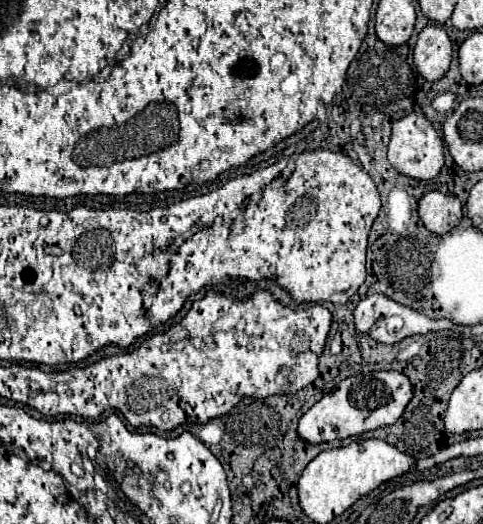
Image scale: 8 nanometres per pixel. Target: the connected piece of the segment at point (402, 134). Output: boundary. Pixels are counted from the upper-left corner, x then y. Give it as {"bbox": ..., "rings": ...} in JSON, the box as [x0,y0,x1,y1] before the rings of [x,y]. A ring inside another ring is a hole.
{"bbox":[389,112,445,180],"rings":[[[413,112],[393,124],[393,134],[389,142],[389,162],[397,172],[415,180],[433,180],[439,174],[445,162],[443,140],[439,138],[437,130],[425,118],[423,112]]]}

